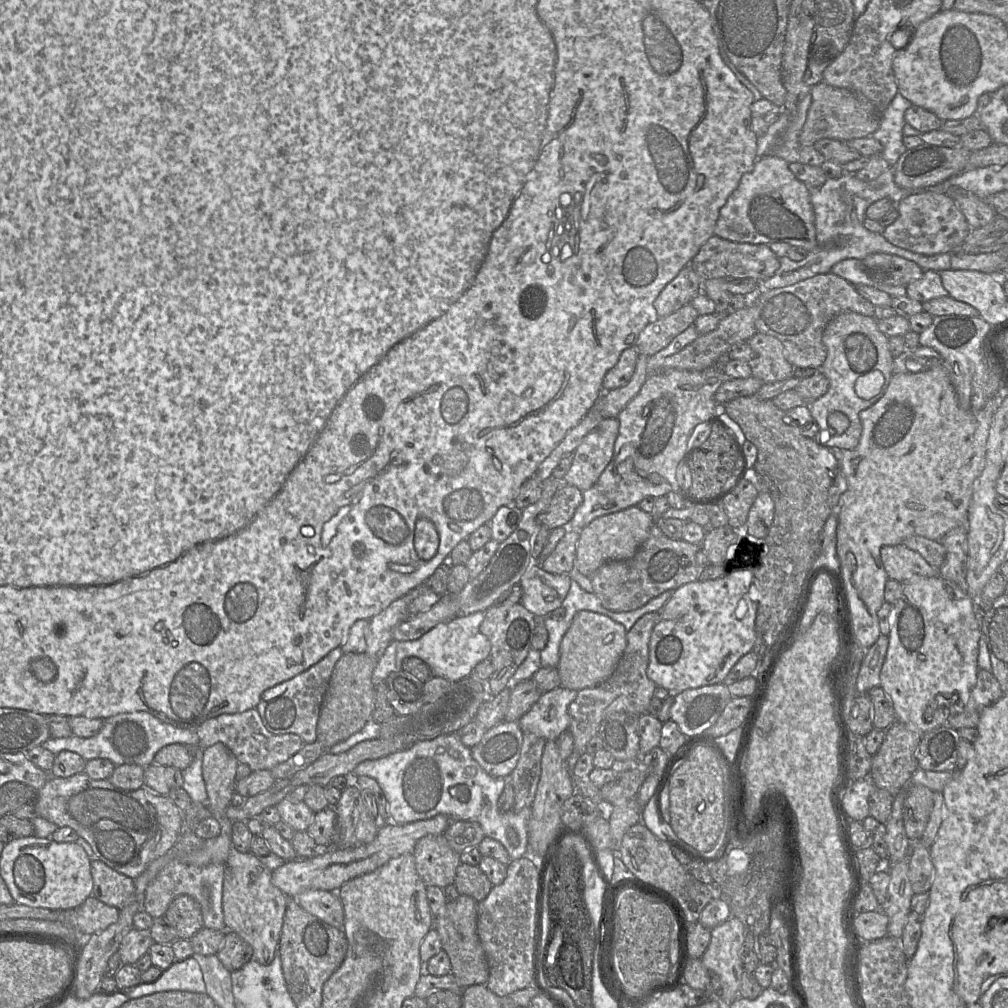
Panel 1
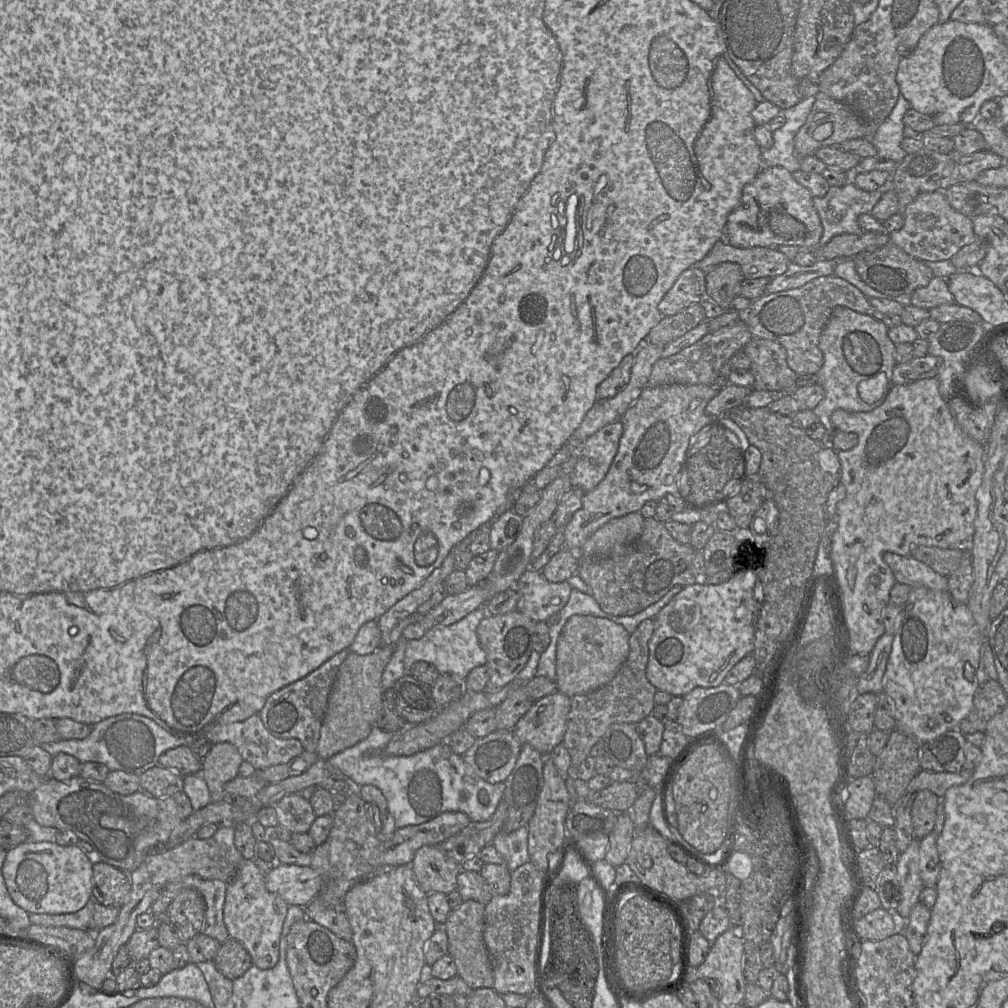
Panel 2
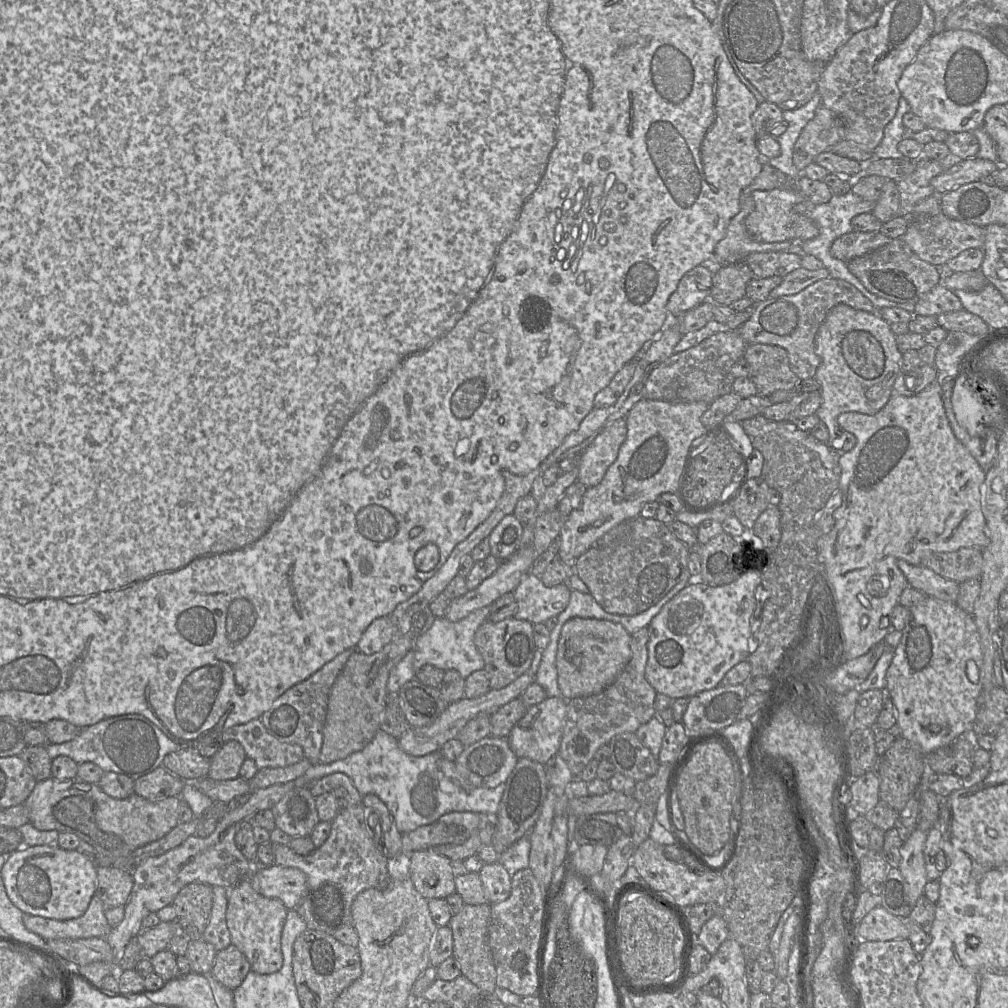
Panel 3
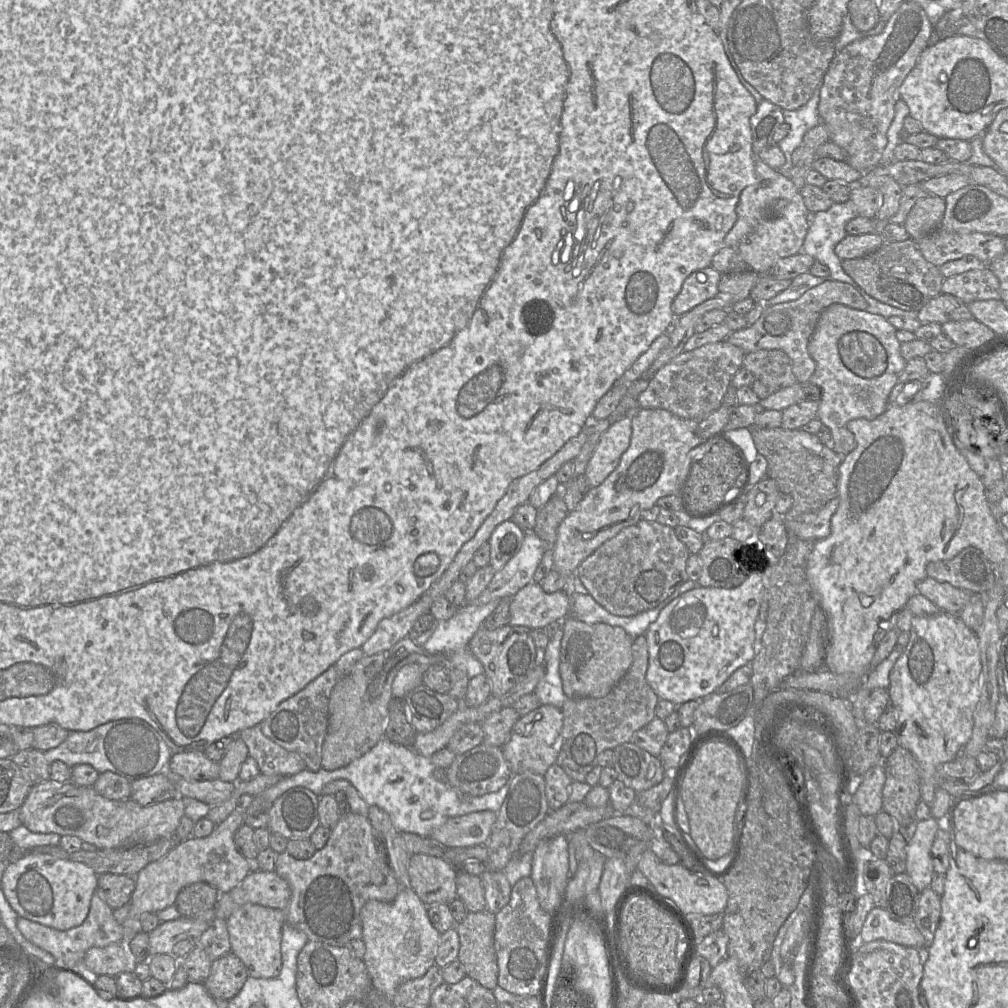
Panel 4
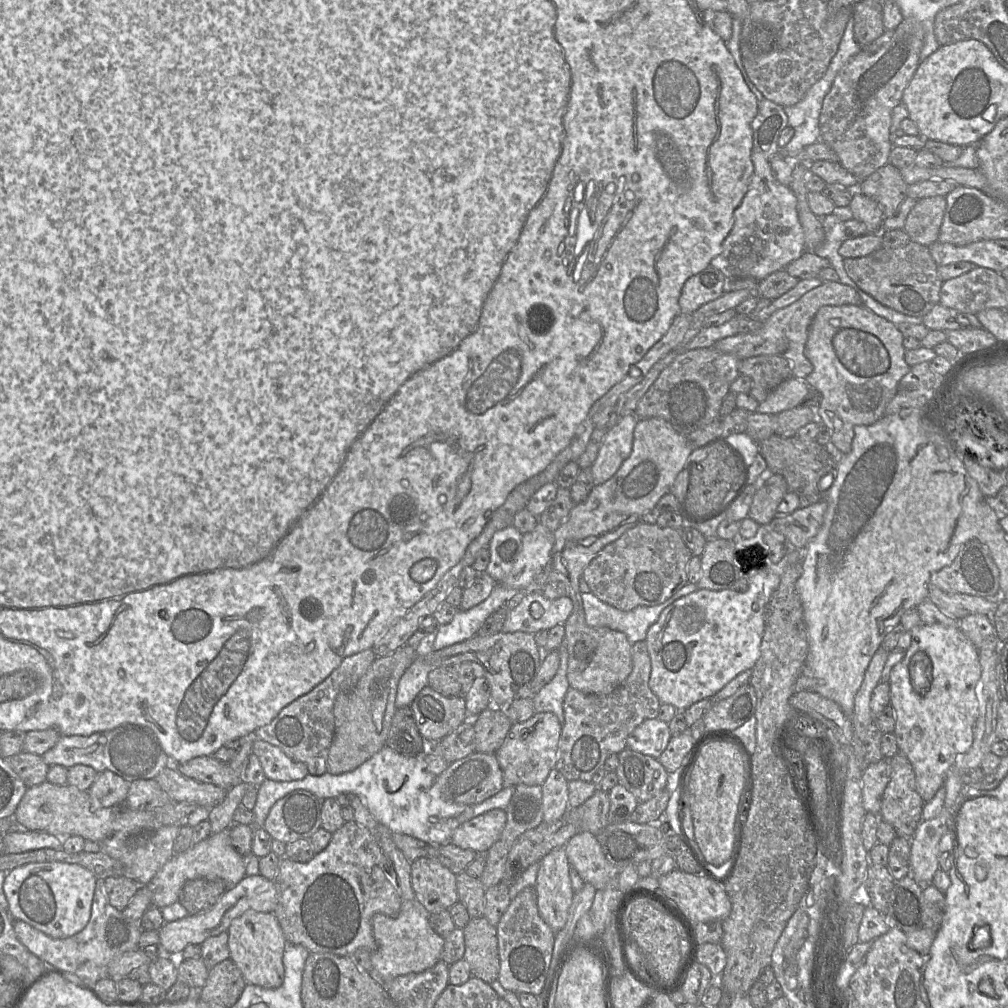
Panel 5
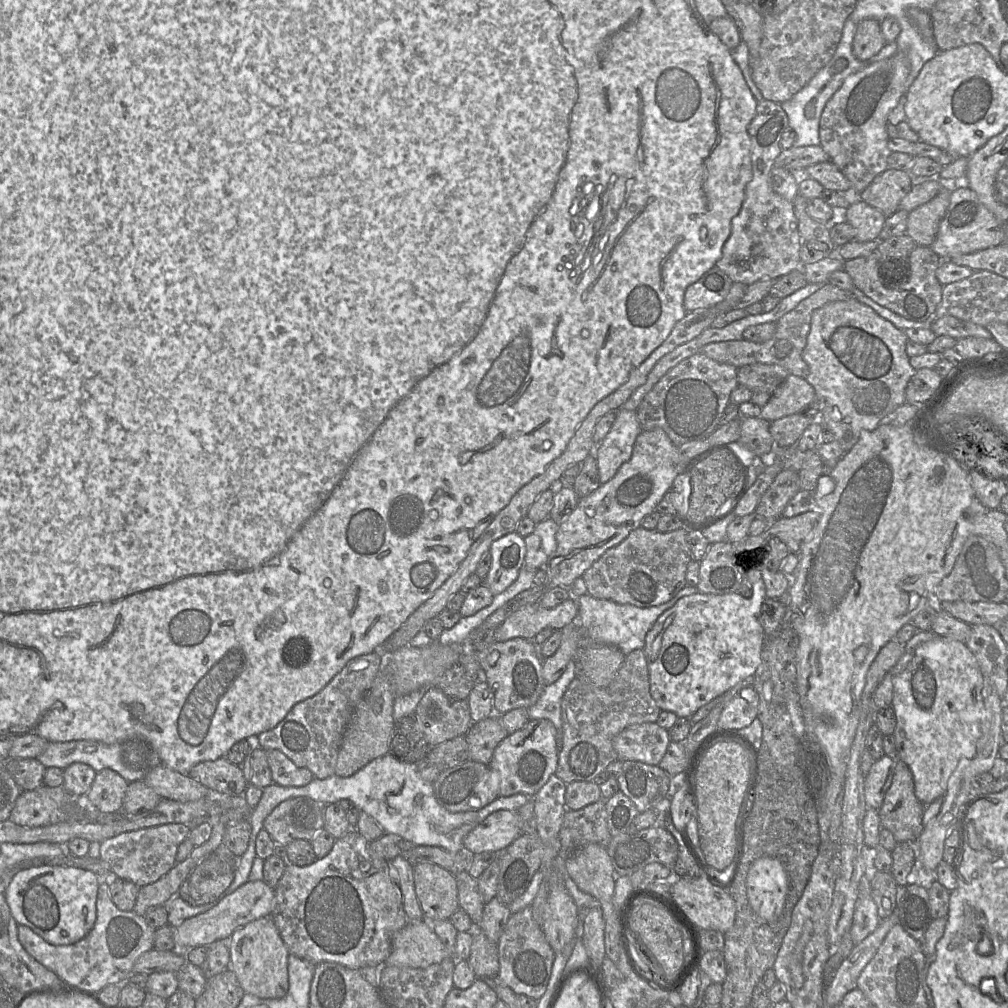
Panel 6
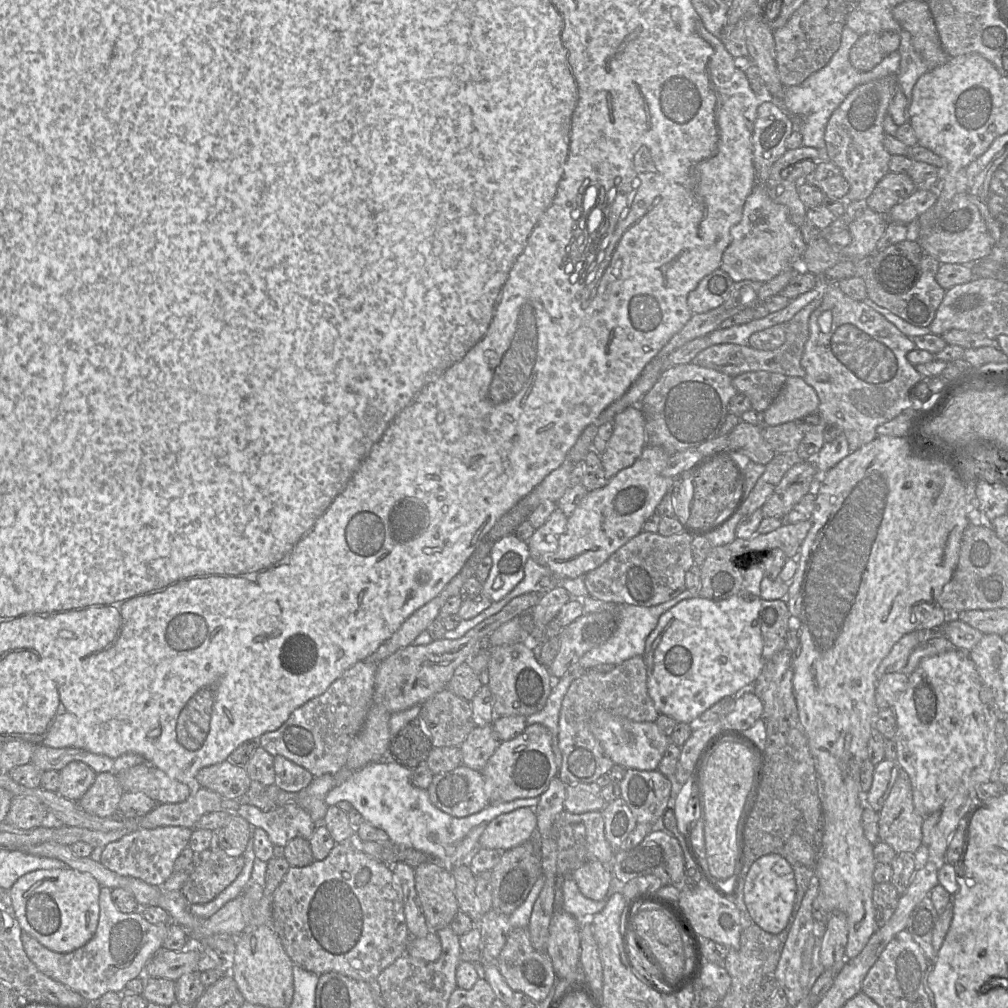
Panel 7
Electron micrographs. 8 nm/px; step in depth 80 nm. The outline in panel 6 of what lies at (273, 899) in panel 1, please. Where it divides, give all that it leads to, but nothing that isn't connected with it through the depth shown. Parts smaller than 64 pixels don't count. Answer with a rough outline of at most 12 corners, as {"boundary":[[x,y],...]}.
{"boundary":[[271,916],[228,939],[245,993],[280,999],[289,950]]}

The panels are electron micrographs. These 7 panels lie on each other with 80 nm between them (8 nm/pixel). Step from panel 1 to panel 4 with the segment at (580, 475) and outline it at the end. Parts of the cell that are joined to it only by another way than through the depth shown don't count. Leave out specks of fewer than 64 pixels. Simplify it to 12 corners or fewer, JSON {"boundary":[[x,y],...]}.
{"boundary":[[631,415],[602,434],[584,473],[591,488],[618,466]]}

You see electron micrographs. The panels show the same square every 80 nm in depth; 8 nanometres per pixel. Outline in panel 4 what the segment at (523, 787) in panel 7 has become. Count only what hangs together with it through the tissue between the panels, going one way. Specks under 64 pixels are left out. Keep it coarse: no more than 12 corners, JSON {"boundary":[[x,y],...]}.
{"boundary":[[562,710],[520,717],[502,747],[511,774],[543,775],[562,744]]}

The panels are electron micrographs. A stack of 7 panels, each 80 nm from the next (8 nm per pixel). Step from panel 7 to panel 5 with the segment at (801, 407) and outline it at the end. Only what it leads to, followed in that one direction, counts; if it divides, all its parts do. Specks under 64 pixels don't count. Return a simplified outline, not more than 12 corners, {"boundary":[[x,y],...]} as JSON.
{"boundary":[[791,376],[759,403],[757,411],[779,414],[801,405],[811,388]]}

